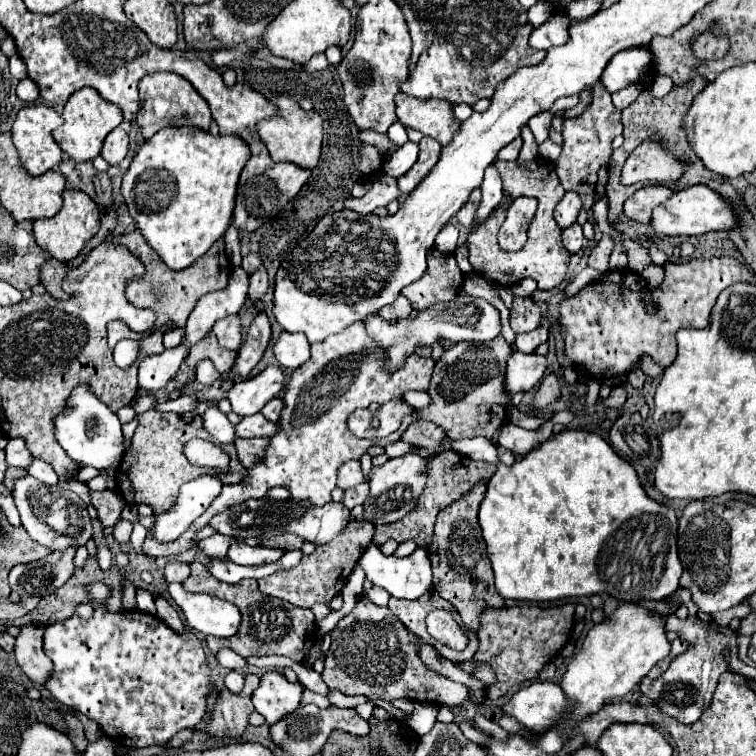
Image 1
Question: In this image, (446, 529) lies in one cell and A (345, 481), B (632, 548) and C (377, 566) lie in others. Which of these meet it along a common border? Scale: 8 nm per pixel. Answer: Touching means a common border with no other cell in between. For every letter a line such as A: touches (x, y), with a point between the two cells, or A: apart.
A: apart
B: touches (486, 546)
C: touches (431, 569)

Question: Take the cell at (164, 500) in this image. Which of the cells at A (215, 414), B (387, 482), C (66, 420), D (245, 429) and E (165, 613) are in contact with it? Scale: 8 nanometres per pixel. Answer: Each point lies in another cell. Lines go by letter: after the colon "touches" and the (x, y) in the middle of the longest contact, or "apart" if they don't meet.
A: touches (205, 428)
B: apart
C: touches (121, 460)
D: apart
E: apart

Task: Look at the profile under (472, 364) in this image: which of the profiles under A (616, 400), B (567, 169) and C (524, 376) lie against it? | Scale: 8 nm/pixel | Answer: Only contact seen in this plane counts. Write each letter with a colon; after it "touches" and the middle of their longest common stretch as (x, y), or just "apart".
A: apart
B: apart
C: touches (504, 375)

